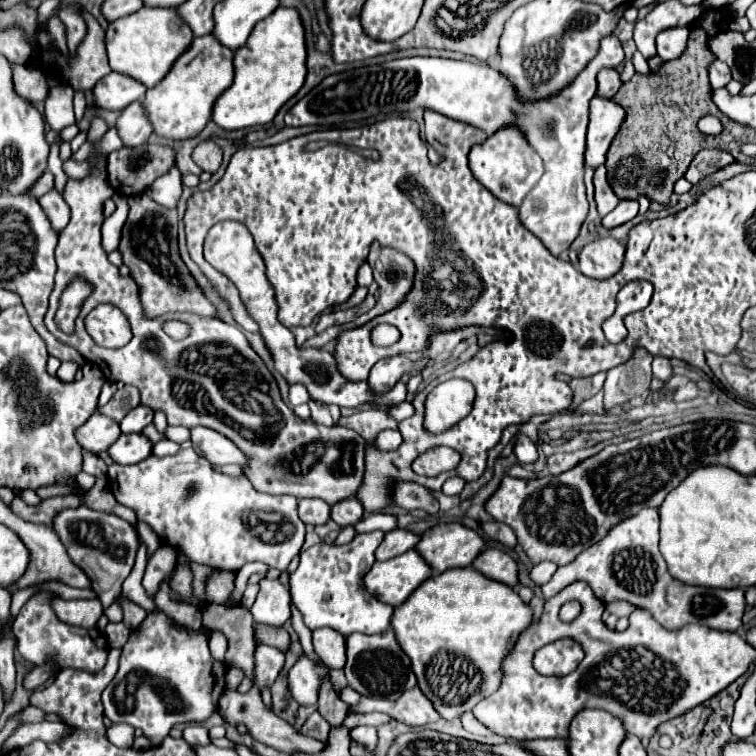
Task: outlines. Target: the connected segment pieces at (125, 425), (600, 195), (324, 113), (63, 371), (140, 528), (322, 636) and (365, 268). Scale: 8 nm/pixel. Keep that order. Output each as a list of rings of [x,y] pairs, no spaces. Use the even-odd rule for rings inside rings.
[[[139,405],[125,415],[125,419],[121,421],[121,431],[123,433],[141,433],[151,421],[153,421],[153,409]]]
[[[599,165],[595,169],[595,177],[593,177],[593,183],[595,183],[595,201],[597,201],[597,209],[599,209],[599,215],[605,217],[609,211],[613,211],[619,203],[619,199],[615,197],[609,181],[607,181],[607,171],[605,171],[605,165]]]
[[[603,37],[595,59],[589,61],[589,65],[565,87],[565,91],[537,101],[521,101],[515,85],[503,73],[485,63],[481,65],[441,57],[395,59],[325,77],[285,115],[285,125],[341,125],[345,121],[389,117],[395,109],[411,111],[415,107],[429,107],[441,115],[479,127],[487,131],[487,135],[493,135],[503,127],[517,127],[525,135],[527,143],[539,151],[539,157],[545,163],[541,183],[529,191],[519,207],[519,221],[551,251],[551,255],[557,257],[575,241],[589,211],[583,183],[585,133],[589,101],[597,93],[597,73],[603,67],[621,65],[623,59],[621,41],[617,37]]]
[[[63,363],[63,365],[59,367],[59,371],[57,371],[59,381],[63,381],[63,383],[71,383],[71,381],[75,379],[77,369],[79,369],[79,367],[75,367],[75,363]]]
[[[138,521],[136,529],[141,540],[147,546],[147,556],[150,557],[161,546],[162,541],[153,529],[145,522]]]
[[[321,627],[313,631],[313,647],[321,661],[331,669],[343,669],[345,665],[345,635],[335,629]]]
[[[363,263],[359,267],[359,273],[357,273],[357,283],[359,287],[369,287],[373,283],[373,273],[371,273],[371,267],[367,263]]]

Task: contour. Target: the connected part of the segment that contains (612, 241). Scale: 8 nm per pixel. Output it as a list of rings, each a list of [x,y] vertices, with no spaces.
[[[615,237],[597,239],[579,251],[579,271],[591,279],[609,279],[621,269],[623,255],[623,241]]]

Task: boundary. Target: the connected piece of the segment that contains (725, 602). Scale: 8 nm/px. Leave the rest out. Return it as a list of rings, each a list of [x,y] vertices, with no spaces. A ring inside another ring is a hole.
[[[647,507],[647,511],[639,511],[639,515],[633,515],[631,519],[615,525],[605,535],[603,541],[583,551],[573,563],[559,567],[557,573],[551,577],[551,581],[541,587],[543,597],[551,599],[573,581],[585,581],[593,589],[595,597],[601,599],[603,603],[627,601],[635,607],[647,609],[651,611],[655,621],[661,623],[665,629],[679,629],[689,623],[699,623],[719,631],[737,631],[741,627],[741,617],[745,609],[743,589],[691,587],[675,581],[669,575],[657,545],[659,545],[659,515],[657,509]],[[673,585],[679,587],[679,591],[675,593],[675,601],[671,601]]]

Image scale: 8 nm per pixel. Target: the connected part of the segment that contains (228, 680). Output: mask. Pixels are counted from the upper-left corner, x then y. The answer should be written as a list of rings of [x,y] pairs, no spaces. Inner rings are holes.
[[[229,667],[227,673],[225,673],[225,685],[231,687],[231,689],[237,689],[237,685],[243,681],[243,677],[245,677],[245,675],[243,675],[239,669]]]

